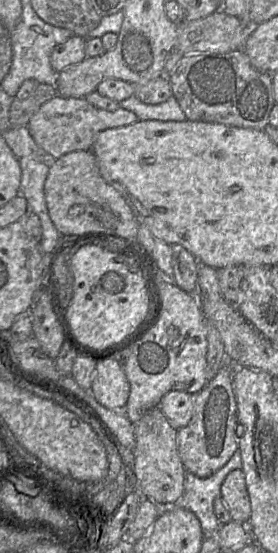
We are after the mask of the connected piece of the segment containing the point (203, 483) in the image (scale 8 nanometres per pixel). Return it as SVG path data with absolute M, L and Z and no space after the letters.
M239 449L210 477L199 478L190 472L185 473L184 493L178 506L183 506L196 515L205 535L216 534L221 527L214 513L214 500L220 496L221 485L226 476L236 469L242 469Z

